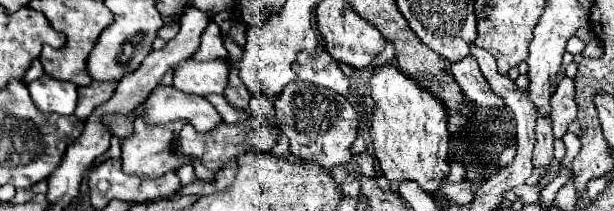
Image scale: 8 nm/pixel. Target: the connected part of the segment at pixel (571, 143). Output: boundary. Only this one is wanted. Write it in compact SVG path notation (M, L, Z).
M565 133L563 135L563 143L565 143L565 157L561 159L561 165L565 167L565 169L571 169L571 163L573 163L573 159L575 159L575 155L579 153L579 149L581 149L581 143L579 143L579 139L573 135L573 133Z

